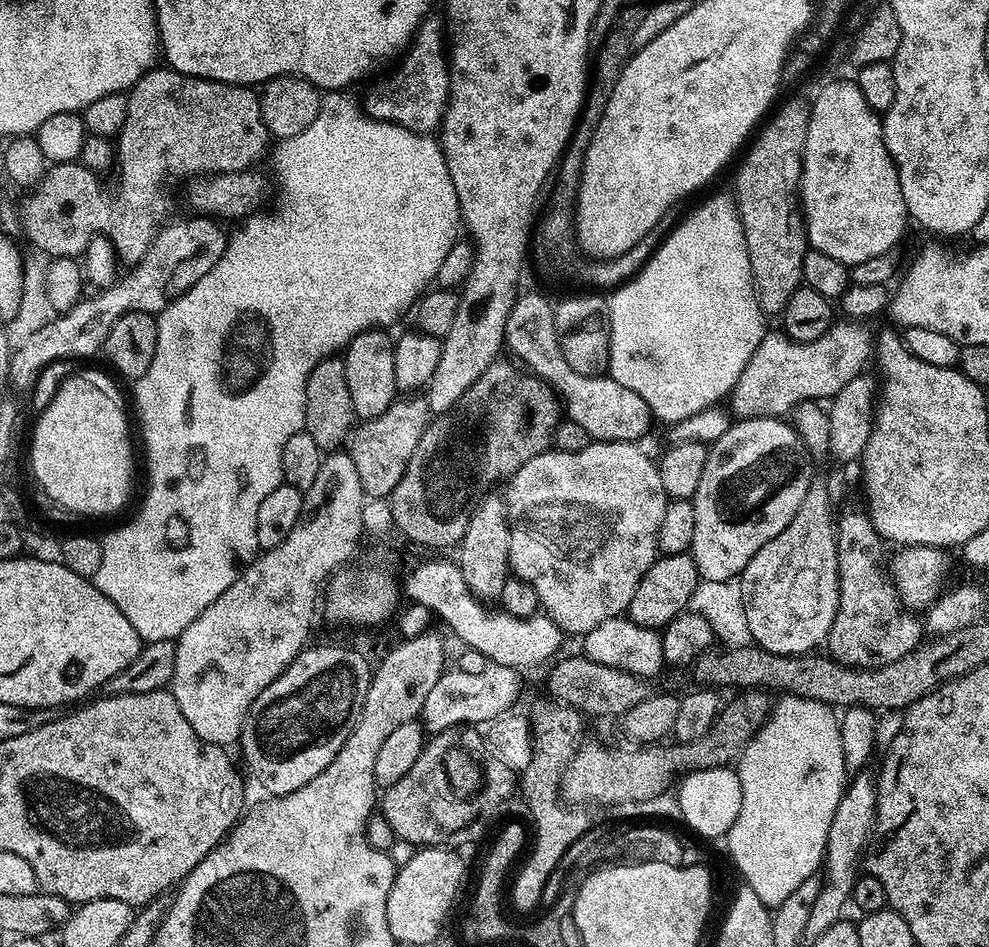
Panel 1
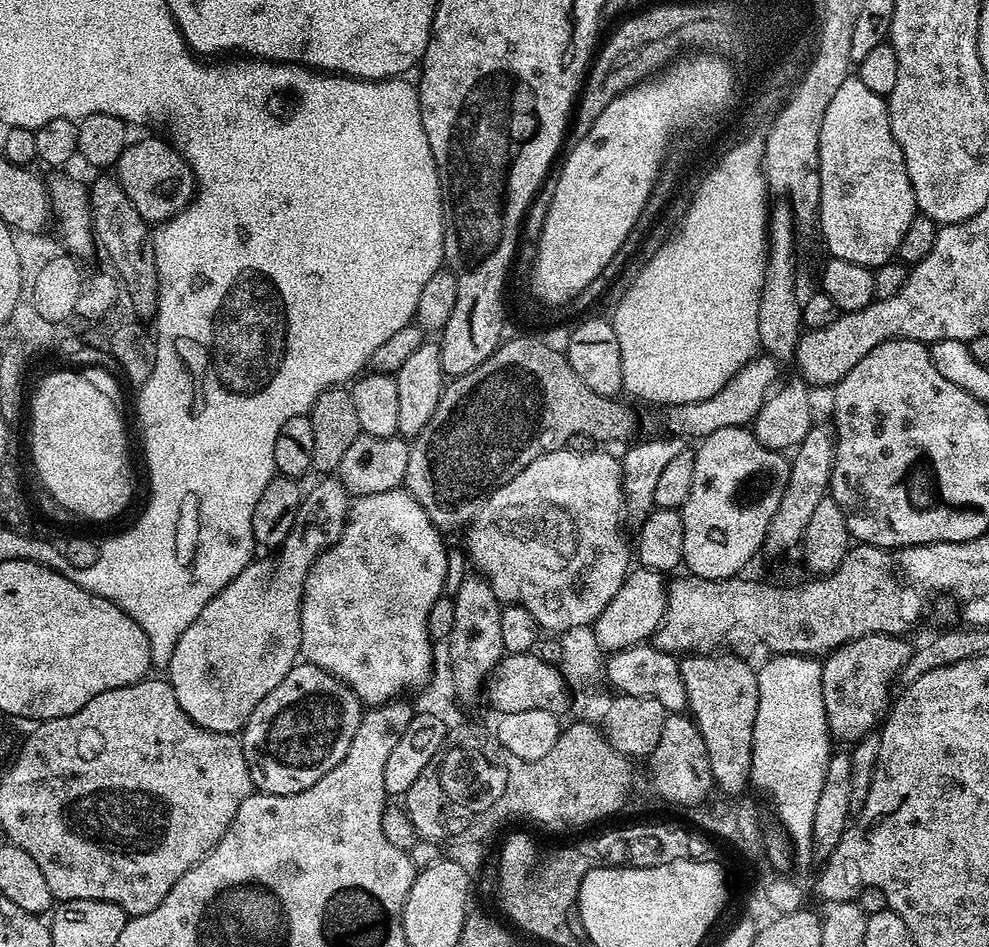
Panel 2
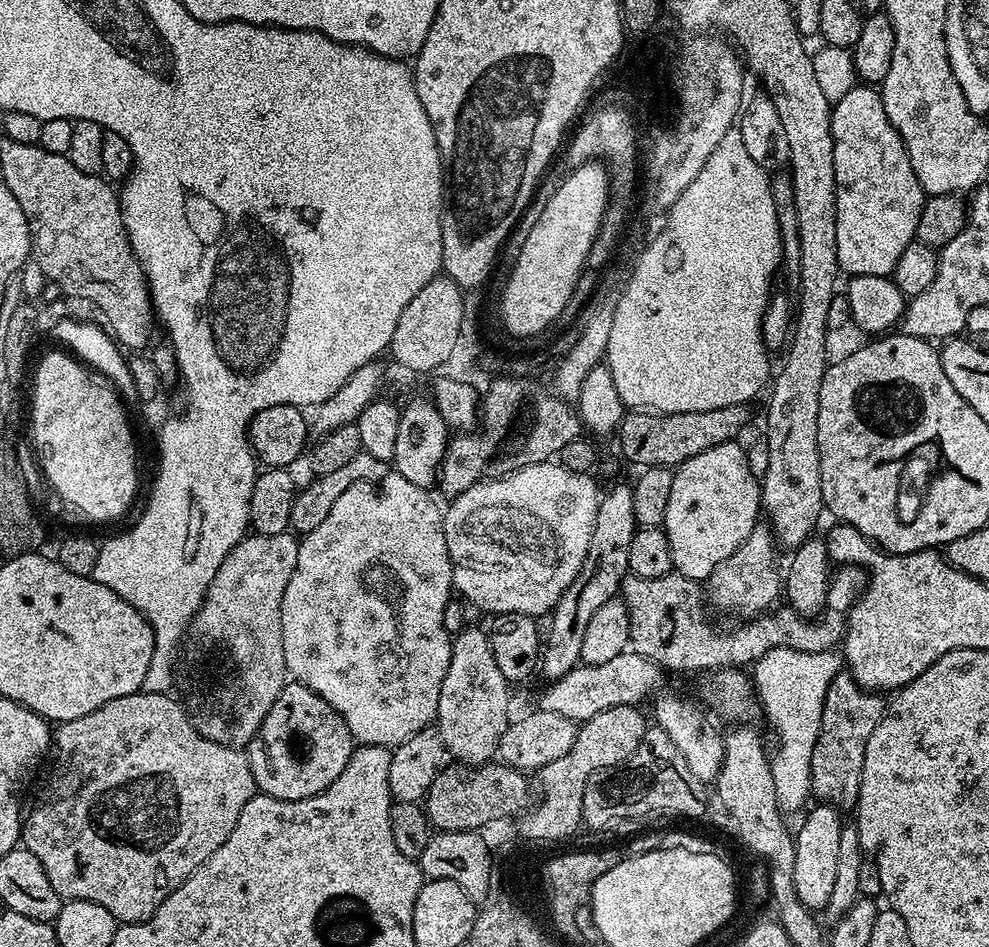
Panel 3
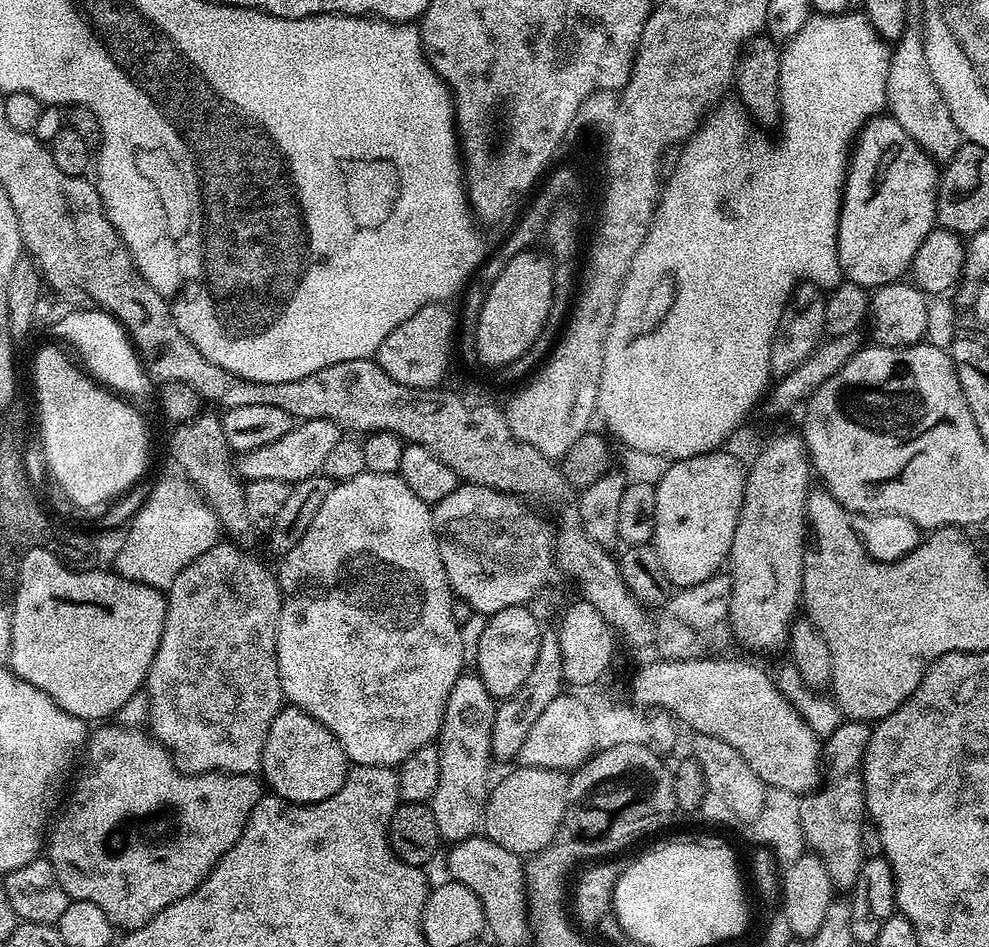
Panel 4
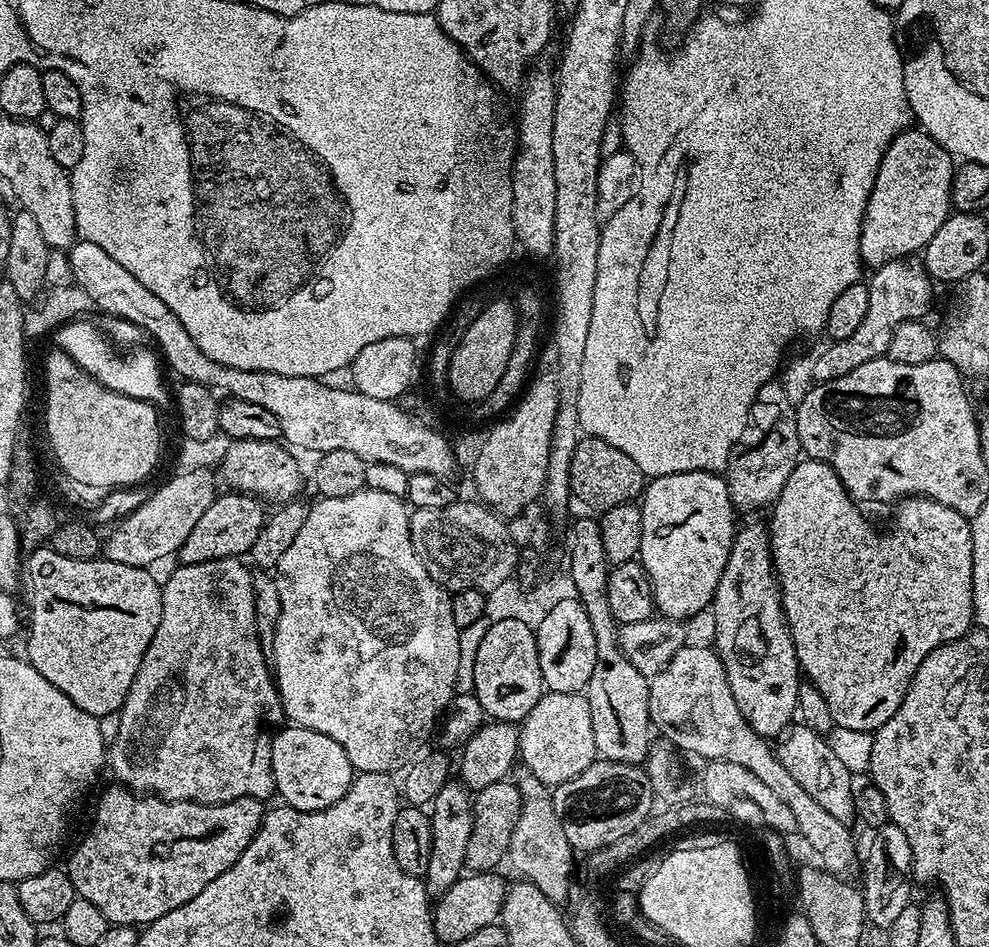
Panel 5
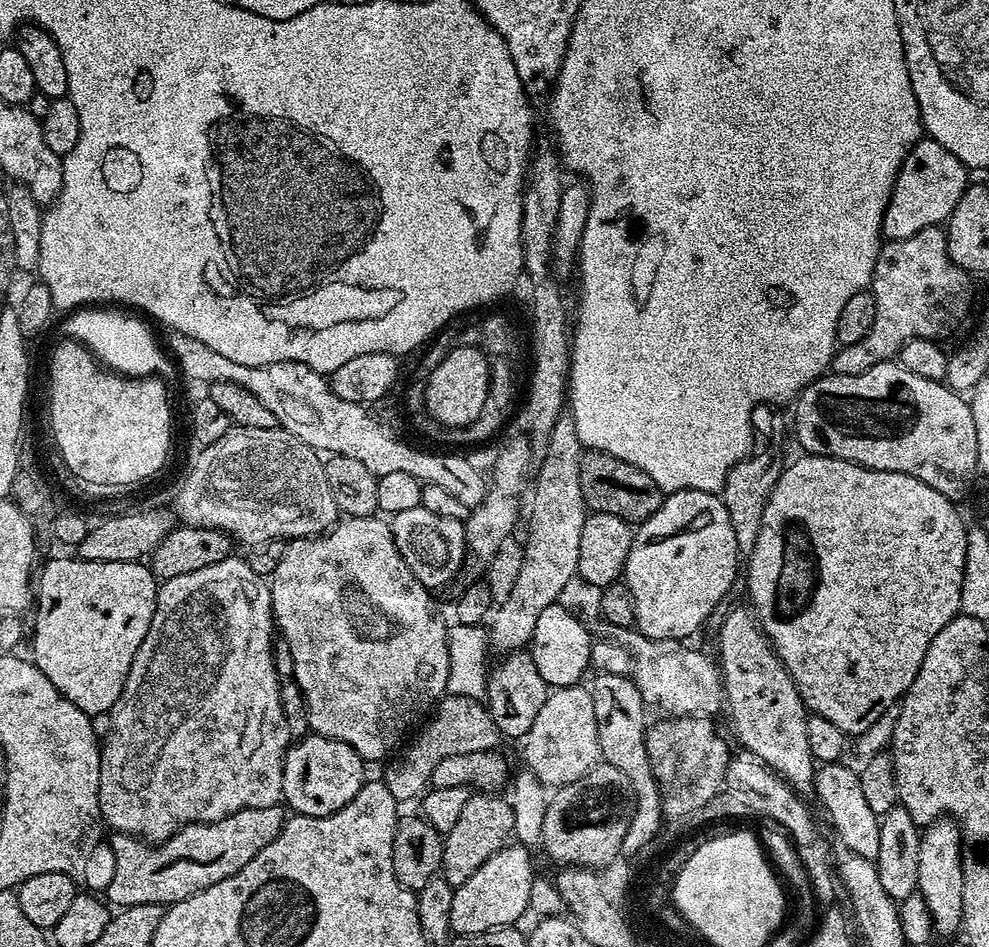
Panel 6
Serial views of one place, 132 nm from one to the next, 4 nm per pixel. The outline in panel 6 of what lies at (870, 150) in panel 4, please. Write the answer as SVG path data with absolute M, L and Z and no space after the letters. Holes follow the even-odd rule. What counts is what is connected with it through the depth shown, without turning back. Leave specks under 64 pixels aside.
M922 138L906 154L902 166L896 172L894 190L890 202L884 211L884 221L880 227L883 239L901 240L918 234L918 230L935 228L943 225L951 216L958 198L962 198L965 188L970 183L969 169L960 160L946 150L938 141Z

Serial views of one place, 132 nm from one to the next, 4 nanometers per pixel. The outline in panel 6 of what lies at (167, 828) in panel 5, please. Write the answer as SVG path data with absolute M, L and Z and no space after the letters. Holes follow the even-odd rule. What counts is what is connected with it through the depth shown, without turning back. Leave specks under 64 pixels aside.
M271 804L238 810L213 824L185 824L169 840L161 840L155 846L149 846L134 836L113 835L110 843L116 865L114 878L110 878L110 886L106 890L107 903L121 909L182 902L238 874L242 866L250 863L278 838L285 819L285 809L280 804Z

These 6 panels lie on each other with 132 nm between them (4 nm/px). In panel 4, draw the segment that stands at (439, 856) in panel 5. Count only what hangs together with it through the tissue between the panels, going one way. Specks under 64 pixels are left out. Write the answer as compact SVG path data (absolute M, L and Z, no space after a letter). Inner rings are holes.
M461 674L446 698L446 710L442 718L438 750L438 790L434 790L430 807L434 822L438 822L440 839L444 842L464 840L477 835L484 818L484 807L488 801L490 779L488 763L493 763L492 727L497 701L486 690L479 676Z

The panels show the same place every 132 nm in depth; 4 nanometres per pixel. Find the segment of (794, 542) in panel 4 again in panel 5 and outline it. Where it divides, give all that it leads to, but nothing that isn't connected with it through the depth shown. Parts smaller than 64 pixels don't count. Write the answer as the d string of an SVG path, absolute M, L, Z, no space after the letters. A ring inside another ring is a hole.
M763 523L748 524L741 532L739 529L733 535L732 549L722 570L722 578L718 582L716 593L712 595L710 612L716 615L714 648L720 654L720 661L723 662L726 670L726 678L730 682L730 694L734 694L734 702L738 702L738 710L742 718L746 718L746 722L759 736L779 737L793 723L802 673L792 635L784 617L784 607L780 601L780 586L776 583L776 573L772 566L772 550L768 546L768 529Z

